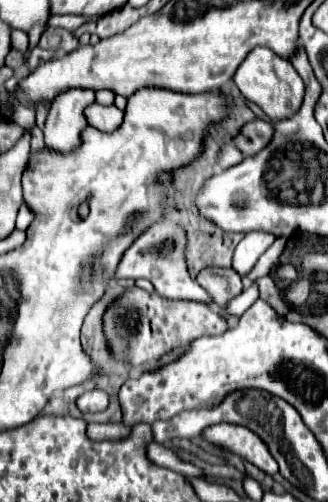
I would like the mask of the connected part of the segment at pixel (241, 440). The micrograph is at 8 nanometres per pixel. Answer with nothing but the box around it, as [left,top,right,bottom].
[204,424,278,474]

